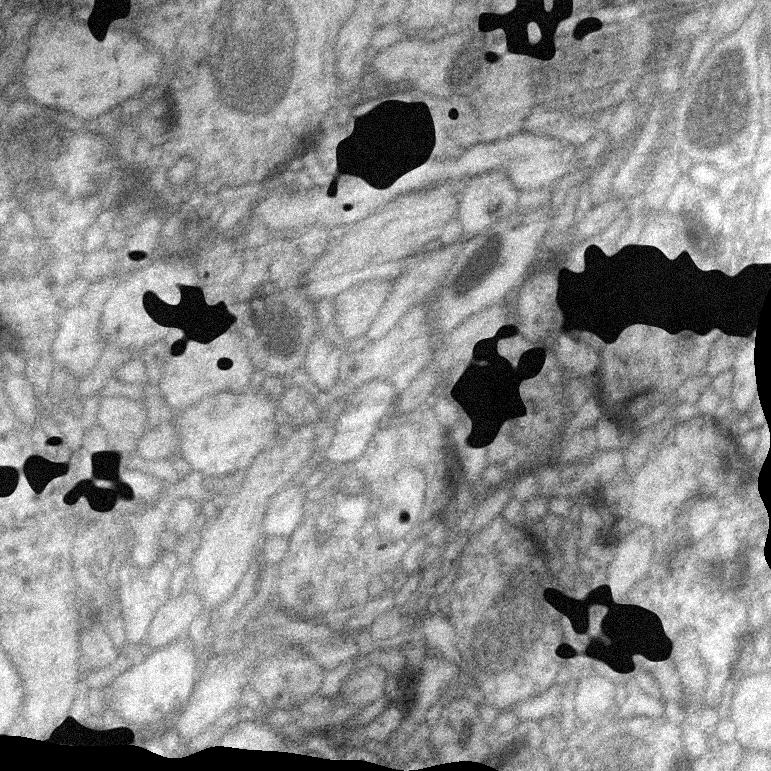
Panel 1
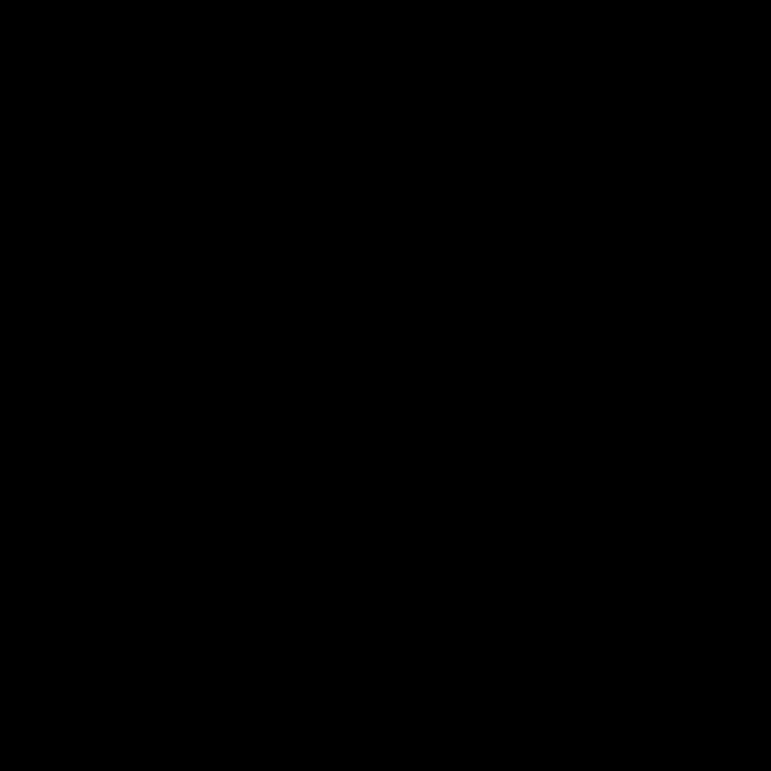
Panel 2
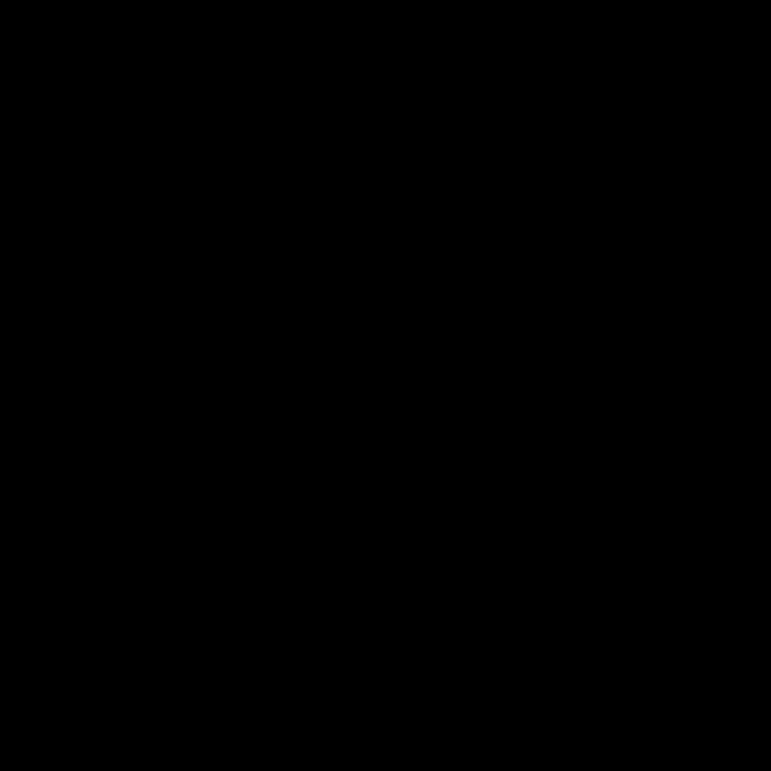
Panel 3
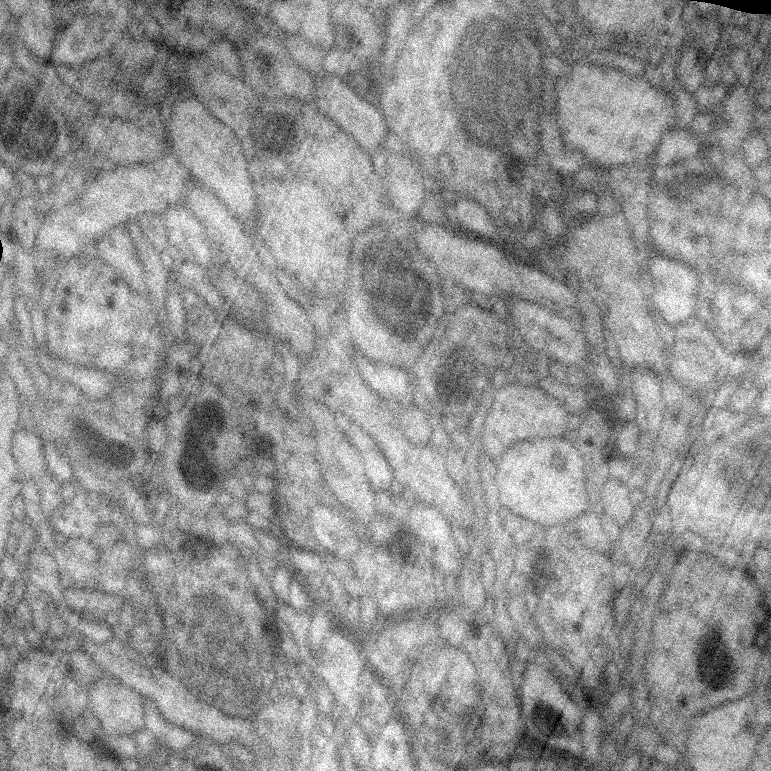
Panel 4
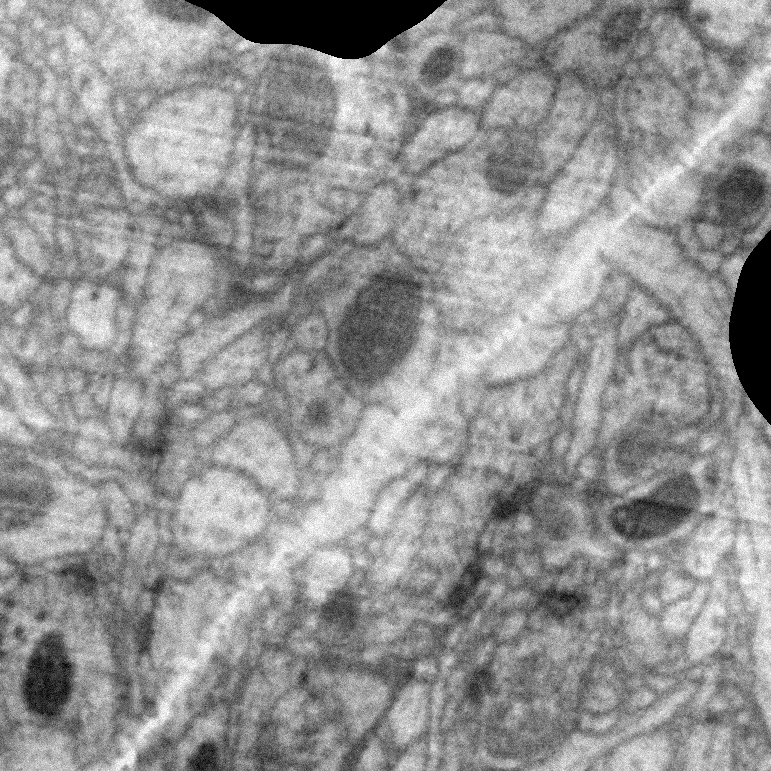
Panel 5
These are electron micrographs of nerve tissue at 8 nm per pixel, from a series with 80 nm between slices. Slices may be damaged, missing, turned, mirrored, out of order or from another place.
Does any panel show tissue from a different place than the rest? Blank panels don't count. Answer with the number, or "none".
none

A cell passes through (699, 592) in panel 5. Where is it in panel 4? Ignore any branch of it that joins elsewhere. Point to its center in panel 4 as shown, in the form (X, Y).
(77, 560)

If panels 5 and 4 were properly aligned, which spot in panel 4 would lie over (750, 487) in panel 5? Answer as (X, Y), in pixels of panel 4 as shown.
(5, 420)

